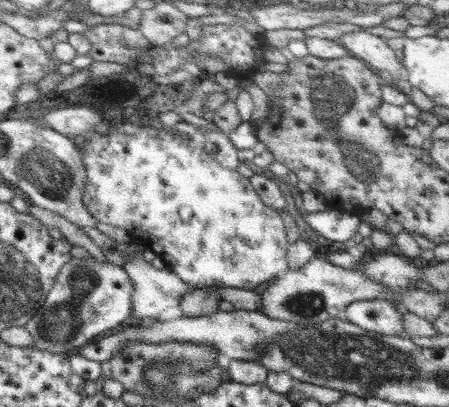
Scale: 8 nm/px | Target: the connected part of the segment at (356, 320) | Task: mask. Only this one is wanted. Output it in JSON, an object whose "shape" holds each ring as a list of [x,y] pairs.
{"shape":[[[358,300],[352,302],[346,309],[346,318],[356,327],[370,332],[377,332],[385,335],[404,336],[404,324],[402,323],[402,314],[399,314],[395,305],[382,300]]]}

